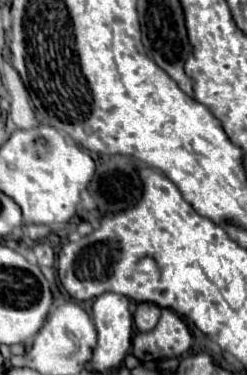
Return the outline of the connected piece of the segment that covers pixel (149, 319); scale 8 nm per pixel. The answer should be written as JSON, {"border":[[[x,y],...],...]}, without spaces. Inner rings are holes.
{"border":[[[139,303],[137,309],[135,309],[135,315],[133,315],[133,321],[135,321],[139,331],[147,331],[147,329],[153,329],[157,325],[159,317],[161,317],[161,307],[159,305]]]}

